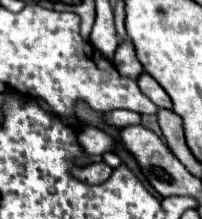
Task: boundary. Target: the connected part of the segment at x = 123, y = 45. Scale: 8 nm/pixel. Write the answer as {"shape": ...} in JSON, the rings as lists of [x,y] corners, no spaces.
{"shape":[[[131,39],[127,41],[121,41],[117,51],[115,51],[115,57],[113,57],[113,65],[119,69],[119,73],[123,77],[131,77],[131,79],[137,79],[143,71],[143,65],[139,63],[139,59],[135,57],[135,49],[133,49],[133,43]]]}

